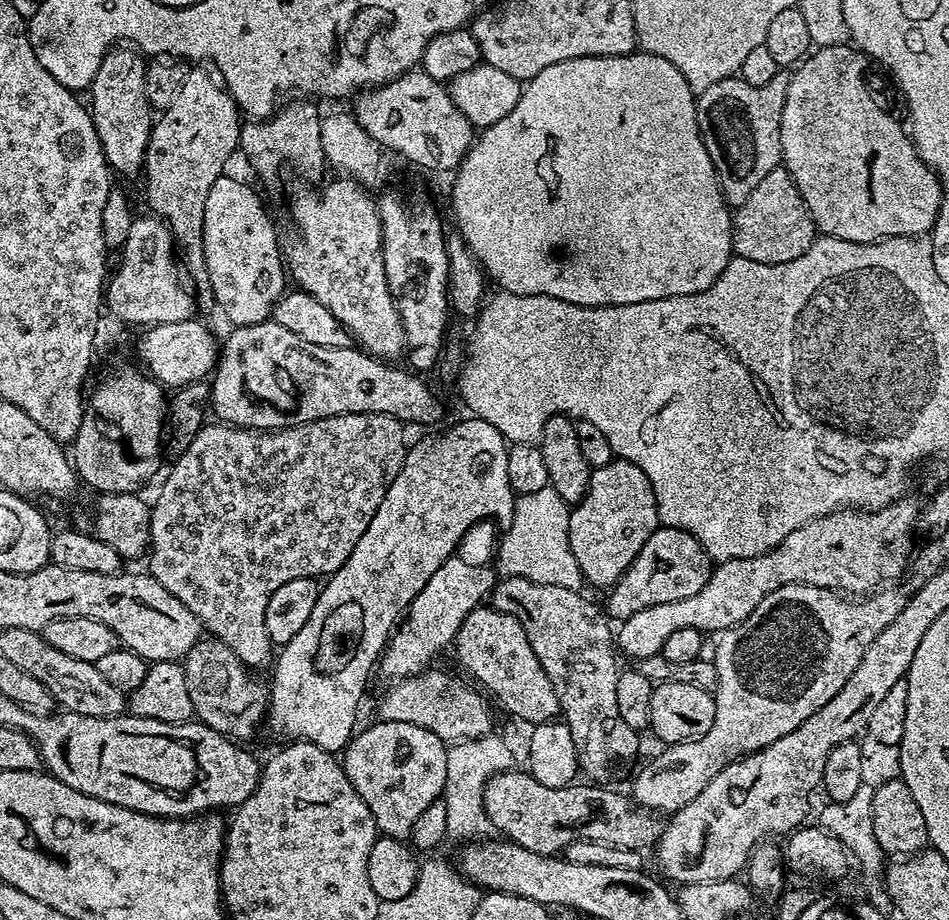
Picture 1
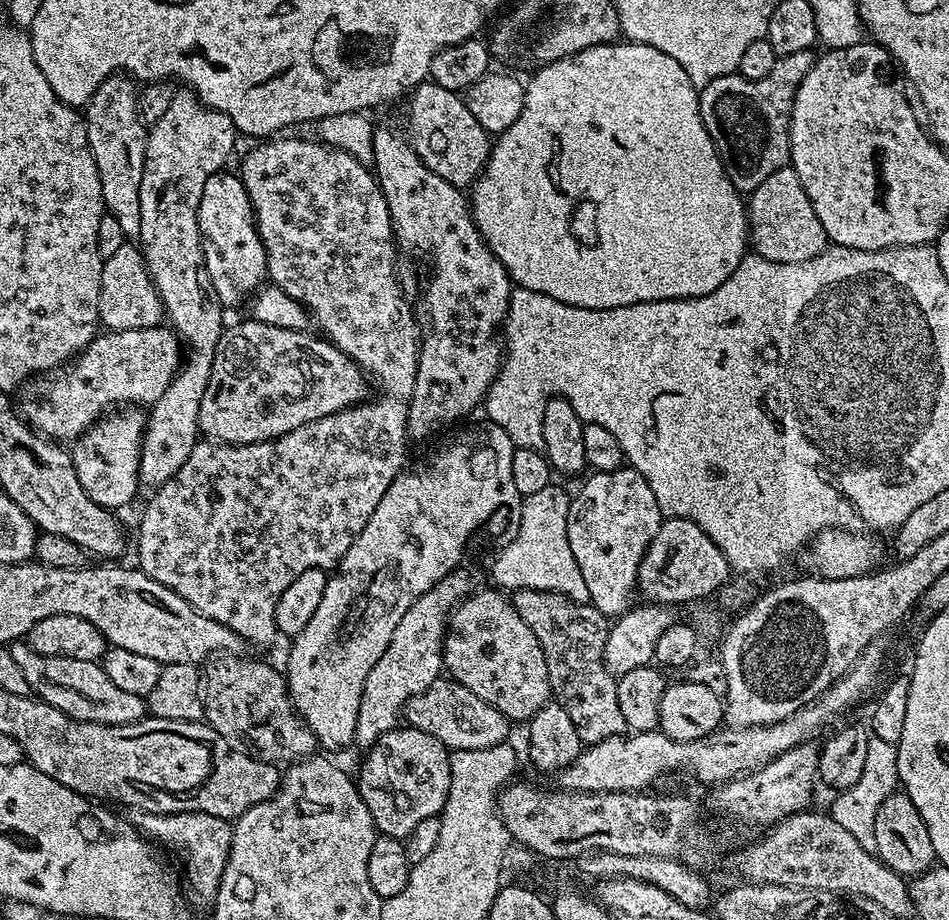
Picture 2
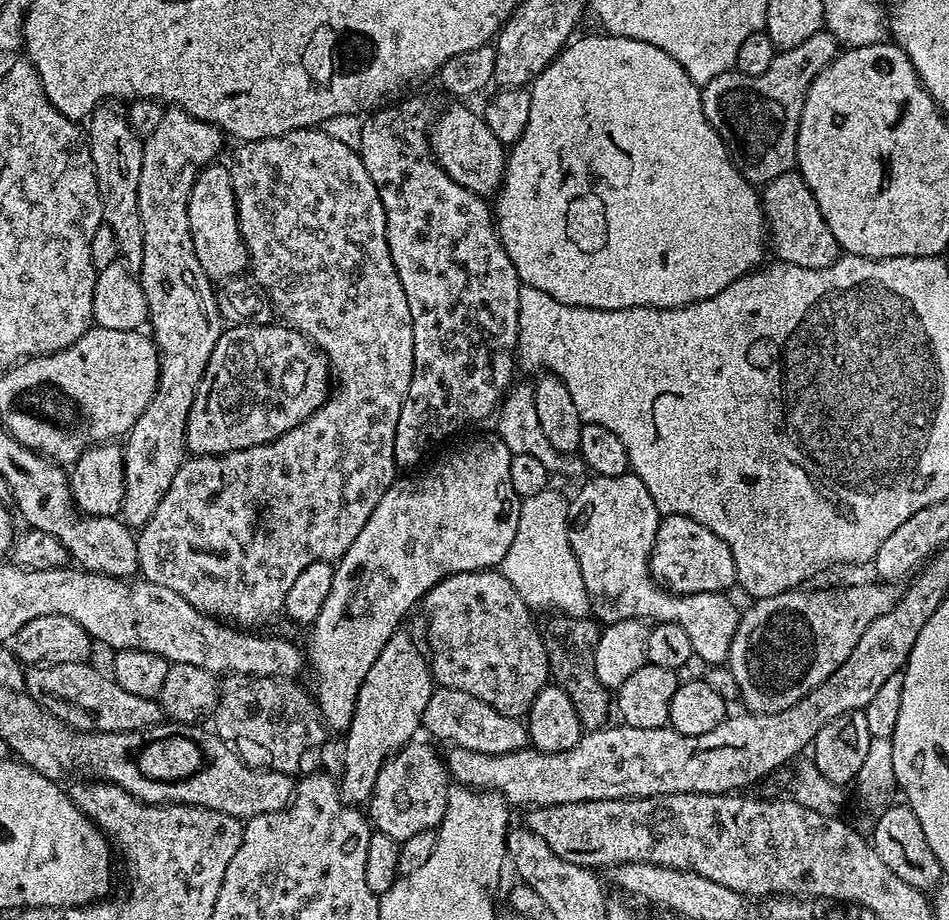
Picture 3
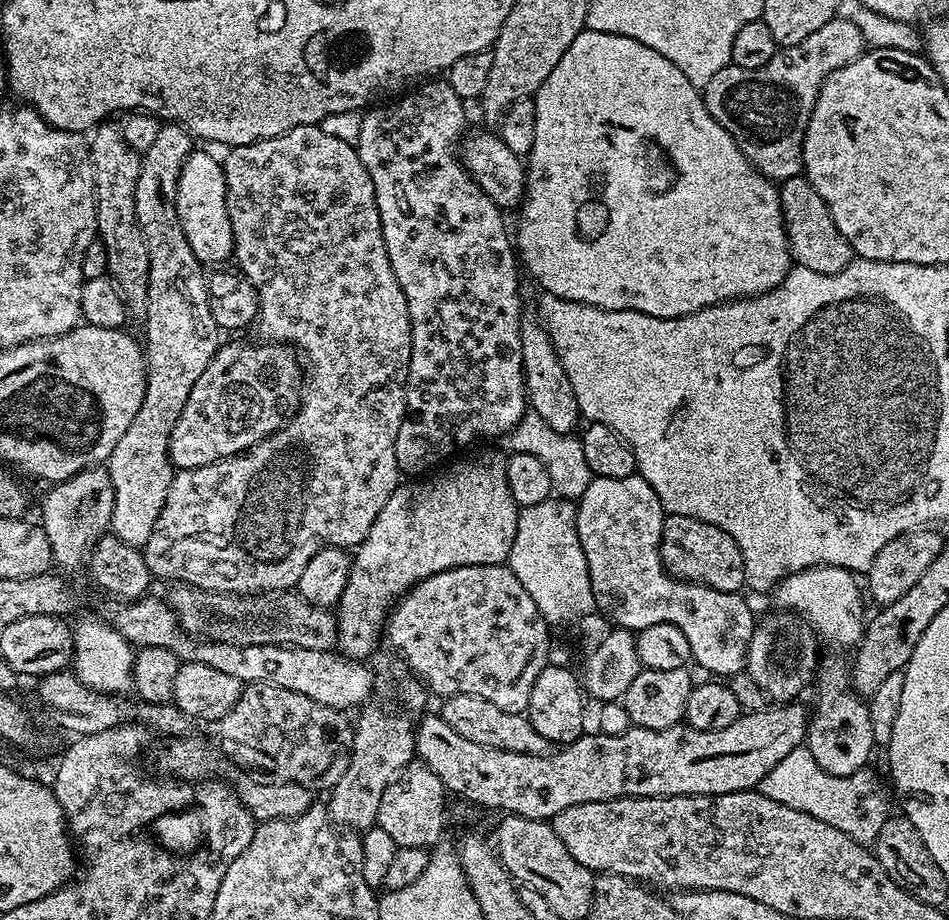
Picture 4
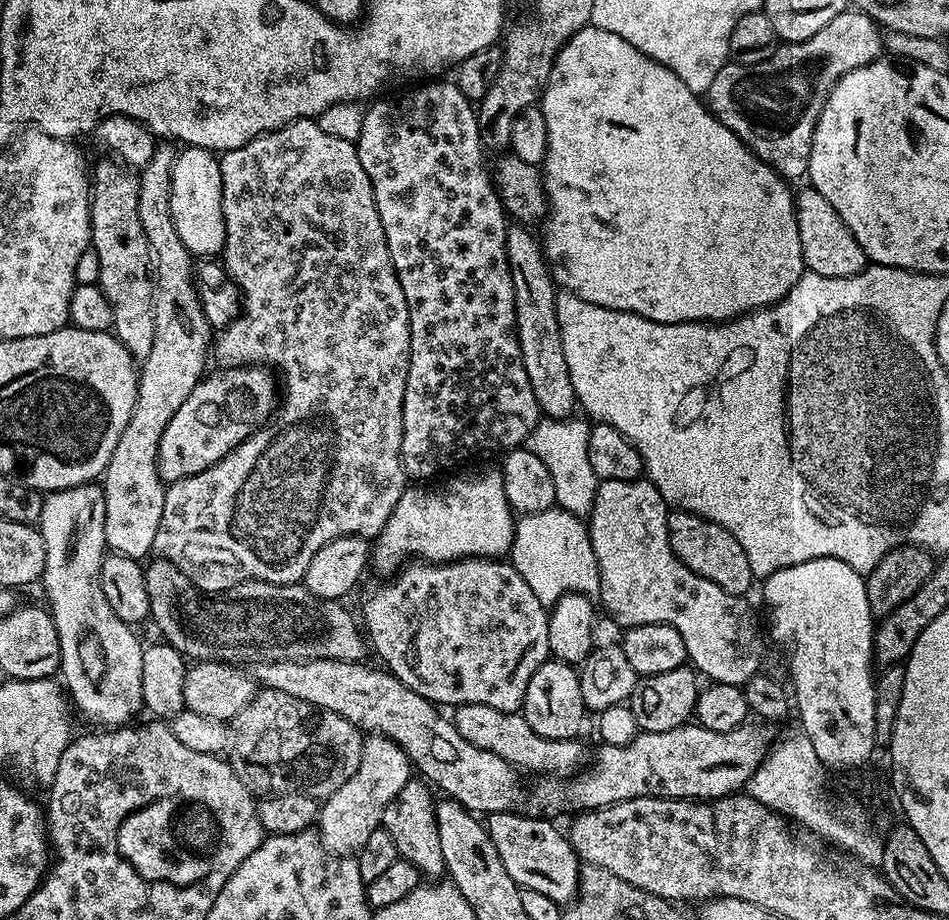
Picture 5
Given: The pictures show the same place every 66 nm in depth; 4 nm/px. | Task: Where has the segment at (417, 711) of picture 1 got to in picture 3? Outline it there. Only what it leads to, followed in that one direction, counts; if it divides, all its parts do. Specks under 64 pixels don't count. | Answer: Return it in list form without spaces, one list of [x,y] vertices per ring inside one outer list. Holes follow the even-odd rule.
[[[437,687],[430,702],[426,702],[422,724],[426,732],[428,728],[430,735],[437,736],[440,740],[449,740],[449,745],[482,754],[497,756],[507,752],[519,752],[530,744],[523,719],[494,710],[494,706],[482,702],[482,698],[474,698],[474,694],[466,694],[466,690]]]

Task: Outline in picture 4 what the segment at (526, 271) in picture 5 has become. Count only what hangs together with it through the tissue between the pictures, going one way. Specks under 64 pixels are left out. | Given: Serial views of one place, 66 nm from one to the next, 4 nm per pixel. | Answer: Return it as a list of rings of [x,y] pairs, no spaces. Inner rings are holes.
[[[525,315],[520,322],[526,404],[531,411],[540,415],[542,422],[546,422],[550,430],[566,436],[575,433],[576,423],[581,423],[582,420],[578,398],[574,395],[574,386],[570,386],[570,374],[566,374],[562,366],[560,355],[547,327],[533,316]]]

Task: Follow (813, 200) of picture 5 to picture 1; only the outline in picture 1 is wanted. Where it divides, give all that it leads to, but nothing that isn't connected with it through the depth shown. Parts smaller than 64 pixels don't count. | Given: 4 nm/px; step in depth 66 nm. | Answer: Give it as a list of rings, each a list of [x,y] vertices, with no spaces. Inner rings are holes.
[[[783,166],[770,170],[770,174],[766,174],[766,178],[762,178],[762,182],[754,186],[754,190],[750,190],[750,198],[735,205],[732,218],[732,250],[735,255],[750,258],[750,262],[794,262],[794,258],[802,258],[802,254],[810,250],[817,235],[818,229],[810,210],[802,194],[798,194],[794,178],[790,178]]]

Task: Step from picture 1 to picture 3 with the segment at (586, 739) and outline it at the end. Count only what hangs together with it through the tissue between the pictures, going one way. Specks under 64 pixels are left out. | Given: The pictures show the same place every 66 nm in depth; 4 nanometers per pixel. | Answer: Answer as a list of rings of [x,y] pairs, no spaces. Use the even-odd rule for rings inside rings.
[[[549,615],[548,625],[543,625],[542,635],[548,651],[548,671],[551,679],[566,694],[570,694],[570,702],[574,702],[574,710],[580,719],[580,727],[584,730],[605,727],[609,723],[608,711],[614,708],[609,689],[598,682],[598,674],[594,674],[594,650],[598,646],[601,625],[588,616]]]

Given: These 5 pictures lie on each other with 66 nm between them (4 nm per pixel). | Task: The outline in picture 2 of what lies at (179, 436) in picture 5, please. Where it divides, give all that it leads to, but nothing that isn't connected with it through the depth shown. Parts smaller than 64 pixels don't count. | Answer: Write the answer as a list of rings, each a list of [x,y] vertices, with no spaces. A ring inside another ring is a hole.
[[[245,318],[233,328],[225,327],[214,350],[210,382],[206,382],[206,394],[202,394],[202,406],[198,410],[201,433],[209,441],[221,444],[276,440],[290,430],[298,430],[298,426],[306,426],[306,422],[365,403],[369,399],[370,380],[364,369],[327,339],[308,335],[307,331],[282,330],[282,326],[266,326],[251,318]]]

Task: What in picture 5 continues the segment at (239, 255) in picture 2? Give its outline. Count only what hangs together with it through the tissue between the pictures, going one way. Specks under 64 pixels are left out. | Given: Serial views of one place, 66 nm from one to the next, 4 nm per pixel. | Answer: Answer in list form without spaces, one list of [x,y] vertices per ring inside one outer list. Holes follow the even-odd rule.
[[[184,146],[177,151],[170,174],[170,218],[182,246],[196,258],[216,258],[224,251],[226,226],[222,218],[222,170],[207,148]]]

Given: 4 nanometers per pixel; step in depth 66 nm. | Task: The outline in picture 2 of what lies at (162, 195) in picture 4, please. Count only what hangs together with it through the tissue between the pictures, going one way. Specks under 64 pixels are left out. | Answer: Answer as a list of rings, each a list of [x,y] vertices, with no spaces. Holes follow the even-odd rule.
[[[188,90],[177,91],[166,114],[162,114],[162,118],[158,118],[158,122],[148,128],[146,162],[142,170],[140,187],[142,218],[138,244],[144,254],[148,277],[152,280],[160,301],[164,303],[164,316],[167,323],[180,337],[186,349],[186,359],[177,370],[170,386],[166,386],[162,398],[152,403],[146,412],[139,483],[143,487],[145,484],[148,490],[159,488],[174,474],[178,474],[178,470],[182,470],[186,458],[190,458],[190,450],[194,450],[201,435],[198,410],[202,406],[202,394],[206,394],[206,382],[210,382],[210,366],[214,362],[214,350],[218,346],[218,338],[224,333],[226,321],[220,313],[222,305],[216,297],[216,291],[212,289],[212,283],[204,265],[204,251],[200,245],[198,226],[198,206],[202,200],[202,190],[206,187],[206,178],[210,178],[227,165],[224,163],[227,162],[236,139],[238,139],[238,133],[234,122],[230,122],[230,118],[219,112],[217,108],[208,108],[200,103],[199,98]]]

